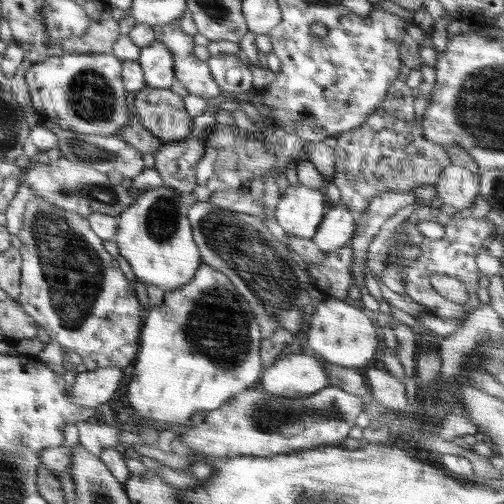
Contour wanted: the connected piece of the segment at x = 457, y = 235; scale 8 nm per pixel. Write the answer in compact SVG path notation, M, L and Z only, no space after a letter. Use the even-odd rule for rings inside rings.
M410 216L403 225L403 234L401 238L397 240L390 239L389 246L387 247L388 257L386 265L391 265L394 262L394 267L398 266L398 272L404 280L404 292L410 296L414 303L424 305L434 316L442 319L459 320L466 319L467 315L474 311L479 305L481 305L478 299L478 280L480 280L481 272L476 264L476 257L483 253L487 248L486 244L491 239L492 229L490 222L486 221L486 218L452 218L444 224L446 229L446 236L442 240L430 240L420 232L416 232L414 228L414 216ZM409 246L419 247L421 255L412 263L402 263L400 259L401 253ZM432 274L445 274L453 276L462 281L467 289L469 298L464 304L455 304L444 298L439 292L434 290L434 287L429 282L430 275Z

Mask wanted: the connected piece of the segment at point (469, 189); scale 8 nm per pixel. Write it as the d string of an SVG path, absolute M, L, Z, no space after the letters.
M448 166L435 184L437 198L442 205L454 207L457 211L465 210L479 196L480 180L480 174L473 174L460 166Z

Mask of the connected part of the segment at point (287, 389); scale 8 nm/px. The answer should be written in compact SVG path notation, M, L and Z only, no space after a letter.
M314 351L290 353L263 370L260 384L274 397L310 395L331 385L326 364L329 362Z

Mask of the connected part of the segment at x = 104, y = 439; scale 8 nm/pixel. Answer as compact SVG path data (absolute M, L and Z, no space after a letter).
M88 421L74 422L79 432L81 446L93 456L100 457L104 448L115 448L120 444L119 435L122 432L122 425L116 424L92 424Z

